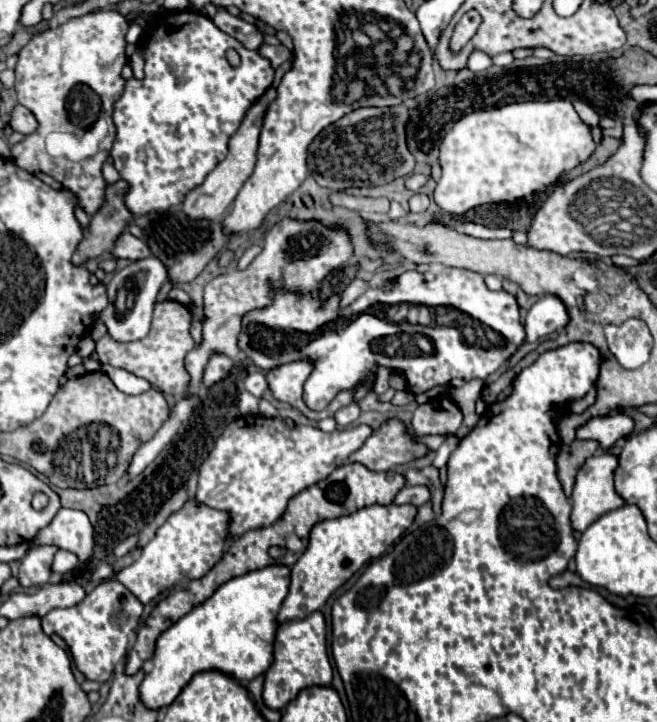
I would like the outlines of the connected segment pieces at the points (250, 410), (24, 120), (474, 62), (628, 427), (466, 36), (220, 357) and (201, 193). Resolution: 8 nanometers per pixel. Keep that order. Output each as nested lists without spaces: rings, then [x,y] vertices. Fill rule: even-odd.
[[[238,392],[238,406],[244,416],[248,414],[258,414],[258,398],[252,396],[250,392]]]
[[[16,106],[14,112],[12,112],[12,120],[10,120],[10,126],[16,130],[16,132],[22,132],[22,134],[32,134],[36,128],[38,128],[38,122],[34,118],[34,114],[24,108],[24,106]]]
[[[472,52],[472,56],[468,58],[468,68],[472,72],[482,72],[486,68],[492,66],[492,58],[484,56],[484,52]]]
[[[624,412],[604,416],[604,418],[592,418],[586,426],[582,426],[576,432],[578,440],[598,440],[602,448],[614,446],[616,440],[626,438],[634,430],[634,420],[626,416]]]
[[[468,10],[454,28],[452,42],[450,42],[452,54],[458,54],[468,44],[468,40],[476,34],[478,26],[480,26],[480,14],[476,10]]]
[[[212,352],[208,358],[208,364],[204,368],[204,384],[216,384],[216,380],[220,380],[220,376],[224,376],[224,372],[228,372],[228,368],[232,368],[232,360],[226,354],[220,352]]]
[[[268,88],[264,92],[264,96],[260,96],[260,100],[256,100],[256,104],[250,108],[244,124],[238,128],[238,132],[232,136],[230,140],[230,148],[228,148],[228,156],[206,176],[204,184],[200,188],[194,188],[184,204],[182,210],[188,218],[206,218],[206,220],[222,220],[224,214],[228,212],[228,206],[232,204],[232,198],[236,198],[236,194],[240,192],[242,184],[248,180],[248,176],[252,174],[254,162],[256,162],[256,150],[258,150],[258,136],[260,136],[260,126],[264,122],[266,110],[268,106],[276,100],[276,88]]]

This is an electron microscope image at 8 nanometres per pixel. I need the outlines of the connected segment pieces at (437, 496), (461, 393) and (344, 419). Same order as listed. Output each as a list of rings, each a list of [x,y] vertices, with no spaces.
[[[428,466],[428,468],[422,468],[422,470],[416,470],[416,468],[408,468],[404,472],[408,484],[422,484],[430,490],[432,494],[432,508],[434,508],[434,514],[440,516],[440,506],[442,506],[442,494],[444,494],[444,488],[438,480],[438,470],[434,466]]]
[[[474,379],[459,388],[452,389],[450,392],[451,398],[458,404],[464,416],[461,427],[453,433],[458,439],[466,436],[480,420],[480,416],[475,412],[475,402],[480,396],[483,386],[483,380]]]
[[[354,400],[350,406],[338,410],[338,414],[334,416],[334,420],[336,420],[336,424],[340,424],[340,426],[348,426],[348,424],[356,422],[358,416],[360,416],[360,406],[358,406],[358,402]]]

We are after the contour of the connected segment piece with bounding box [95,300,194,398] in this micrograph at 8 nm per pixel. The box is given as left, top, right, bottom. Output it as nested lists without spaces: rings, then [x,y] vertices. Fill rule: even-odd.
[[[166,300],[156,304],[152,328],[146,338],[136,342],[117,342],[106,334],[96,341],[95,352],[102,364],[128,370],[138,378],[148,380],[154,388],[162,390],[164,394],[172,394],[180,398],[186,394],[190,384],[190,374],[186,372],[186,366],[184,366],[186,354],[194,348],[194,340],[190,336],[190,324],[192,324],[190,310],[180,302]]]

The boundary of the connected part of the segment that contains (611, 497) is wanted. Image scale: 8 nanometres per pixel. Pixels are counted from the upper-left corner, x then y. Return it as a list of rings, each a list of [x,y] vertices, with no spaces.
[[[594,454],[584,462],[576,476],[574,492],[570,496],[572,500],[572,528],[578,532],[584,532],[594,520],[598,520],[602,514],[612,512],[620,506],[624,506],[624,500],[616,496],[614,490],[614,470],[616,470],[616,456],[614,454]]]

